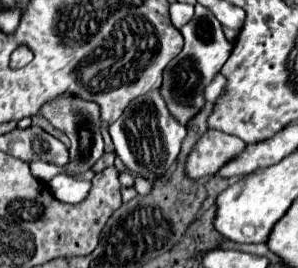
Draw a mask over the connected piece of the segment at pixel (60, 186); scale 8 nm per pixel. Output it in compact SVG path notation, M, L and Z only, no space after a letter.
M57 175L49 181L49 191L63 203L81 203L91 189L91 181L79 181L67 175Z

